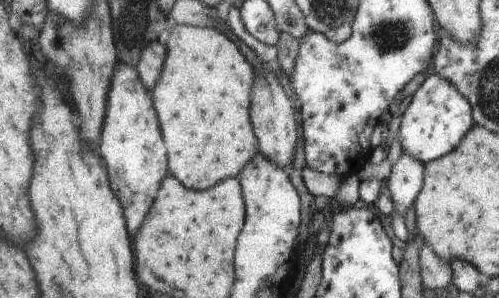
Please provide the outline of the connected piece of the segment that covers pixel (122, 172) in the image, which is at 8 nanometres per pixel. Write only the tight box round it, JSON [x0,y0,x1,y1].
[98,60,169,236]

